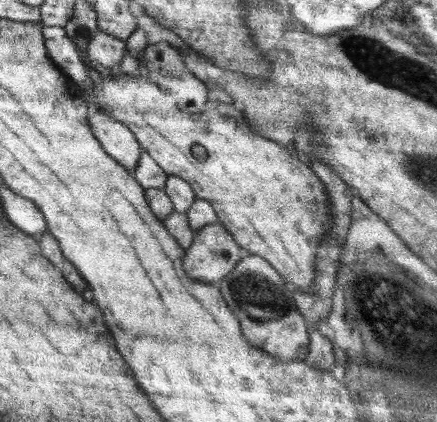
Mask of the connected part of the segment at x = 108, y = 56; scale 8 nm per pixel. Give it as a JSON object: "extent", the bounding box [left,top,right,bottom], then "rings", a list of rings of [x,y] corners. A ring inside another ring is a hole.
{"extent":[88,31,126,68],"rings":[[[99,31],[89,41],[88,50],[95,62],[112,68],[123,60],[126,54],[126,42]]]}

